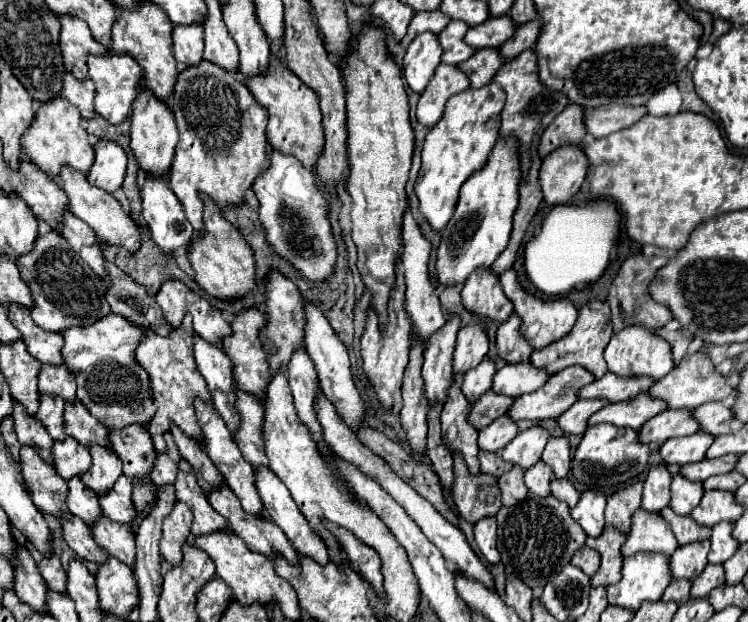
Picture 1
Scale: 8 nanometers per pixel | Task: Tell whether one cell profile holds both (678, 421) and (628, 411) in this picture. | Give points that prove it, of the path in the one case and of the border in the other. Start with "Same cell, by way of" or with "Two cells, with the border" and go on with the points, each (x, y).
Two cells, with the border (636, 431), (639, 431), (639, 428), (647, 420), (664, 412), (666, 409)

